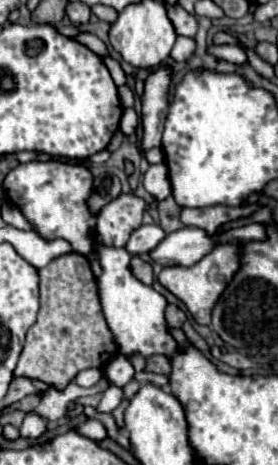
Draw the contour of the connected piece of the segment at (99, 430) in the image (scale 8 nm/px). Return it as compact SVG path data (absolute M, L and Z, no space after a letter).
M88 420L82 426L78 426L78 430L80 430L80 434L84 434L86 438L90 438L94 442L100 442L100 440L108 438L106 428L104 428L104 424L100 420Z

